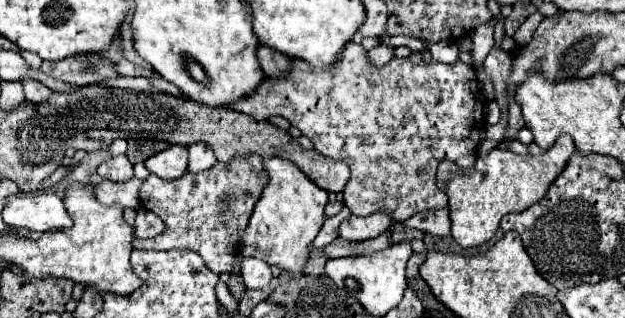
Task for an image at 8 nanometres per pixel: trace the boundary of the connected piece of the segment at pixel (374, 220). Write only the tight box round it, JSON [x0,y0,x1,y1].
[339,212,391,242]

